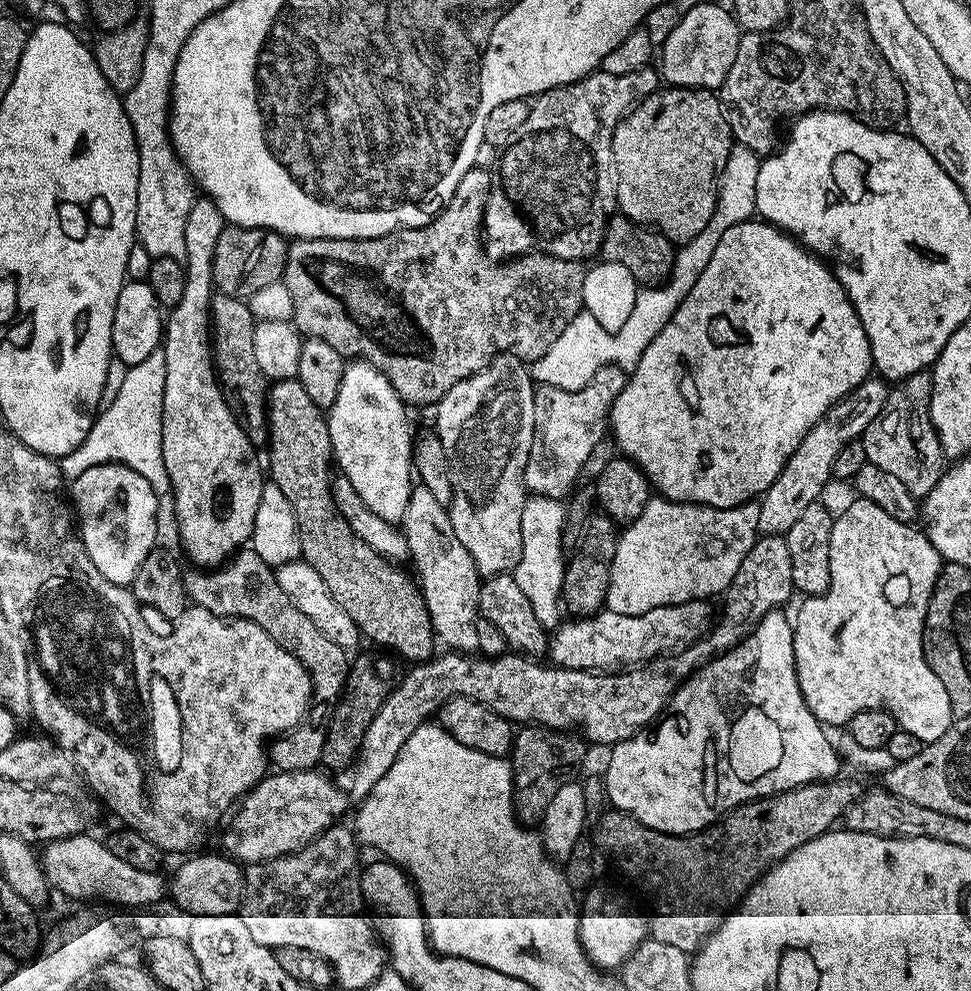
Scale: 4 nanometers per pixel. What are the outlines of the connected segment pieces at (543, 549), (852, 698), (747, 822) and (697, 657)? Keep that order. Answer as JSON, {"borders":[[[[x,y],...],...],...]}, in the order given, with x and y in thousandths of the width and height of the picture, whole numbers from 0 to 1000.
{"borders":[[[[548,498],[541,504],[538,515],[538,559],[529,580],[538,599],[542,599],[546,612],[550,612],[554,628],[558,628],[562,636],[572,635],[579,626],[579,587],[583,568],[581,514],[582,510],[577,505]]],[[[882,503],[882,506],[866,521],[862,520],[858,524],[857,538],[855,539],[855,571],[857,572],[855,575],[855,591],[844,601],[831,602],[827,606],[829,609],[821,616],[820,622],[818,618],[816,651],[820,657],[820,665],[825,671],[832,670],[835,666],[840,670],[844,670],[849,666],[849,678],[853,681],[849,686],[849,694],[853,698],[835,698],[835,696],[832,696],[828,699],[830,712],[834,712],[834,716],[843,725],[846,731],[850,733],[856,733],[856,731],[869,733],[880,725],[880,720],[884,720],[888,716],[910,714],[923,727],[926,738],[941,741],[941,745],[945,745],[949,752],[954,752],[970,745],[970,741],[974,741],[974,737],[980,732],[982,724],[978,716],[978,704],[974,704],[974,692],[966,684],[966,680],[962,680],[962,676],[956,671],[954,665],[952,626],[956,623],[956,608],[960,602],[964,585],[968,581],[970,563],[966,559],[966,555],[962,555],[962,551],[956,546],[955,540],[949,534],[946,537],[945,534],[939,532],[943,531],[912,519],[912,515],[908,515],[908,511],[900,511],[900,507],[889,503]]],[[[858,785],[852,789],[841,789],[839,791],[827,791],[821,795],[815,795],[808,799],[802,799],[796,803],[787,803],[783,807],[769,807],[767,811],[761,811],[759,815],[753,816],[749,821],[743,822],[737,830],[724,836],[722,840],[709,840],[705,844],[695,844],[689,840],[679,840],[669,834],[665,834],[661,829],[657,829],[649,821],[644,819],[635,819],[633,817],[626,817],[626,820],[619,825],[614,831],[614,846],[612,845],[612,852],[615,857],[618,856],[631,868],[632,871],[639,875],[639,880],[656,896],[657,899],[663,903],[665,911],[671,915],[671,921],[666,921],[665,924],[665,940],[668,946],[678,951],[686,951],[689,955],[694,955],[697,959],[713,963],[725,954],[726,949],[733,943],[733,939],[742,935],[742,931],[746,929],[747,924],[751,919],[761,913],[763,907],[769,900],[779,893],[780,888],[791,879],[792,876],[800,873],[803,869],[808,868],[811,864],[818,858],[822,858],[822,854],[826,854],[830,850],[834,850],[838,846],[842,846],[847,841],[854,839],[858,835],[857,831],[866,826],[869,818],[875,812],[882,810],[884,796],[873,787],[865,787],[866,785]]],[[[784,540],[768,563],[764,563],[756,587],[752,587],[750,596],[745,598],[746,622],[738,621],[729,637],[709,653],[695,660],[675,662],[673,666],[646,676],[619,680],[614,676],[552,670],[556,668],[527,656],[506,664],[461,656],[456,659],[458,662],[449,660],[443,666],[425,669],[421,673],[424,675],[413,686],[411,683],[389,720],[374,732],[375,744],[367,765],[363,774],[353,780],[358,799],[349,795],[340,784],[333,783],[338,781],[330,777],[281,778],[256,795],[254,802],[242,812],[237,823],[239,828],[231,840],[230,859],[248,873],[258,874],[298,864],[313,856],[349,828],[346,826],[358,815],[358,803],[364,809],[370,809],[382,801],[393,781],[406,773],[406,765],[410,765],[418,745],[422,745],[433,731],[448,724],[465,702],[479,702],[496,708],[517,725],[536,733],[590,739],[611,752],[640,751],[661,735],[668,734],[688,711],[689,704],[718,674],[763,650],[781,628],[789,624],[789,620],[806,615],[807,608],[818,601],[817,583],[811,544]]]]}

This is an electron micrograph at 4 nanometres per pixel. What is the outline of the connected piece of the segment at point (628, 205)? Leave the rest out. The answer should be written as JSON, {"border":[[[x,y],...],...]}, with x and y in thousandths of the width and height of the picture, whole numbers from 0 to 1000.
{"border":[[[684,87],[656,105],[635,125],[630,136],[630,158],[637,191],[634,208],[648,222],[670,228],[693,244],[713,242],[723,232],[737,211],[737,183],[755,147],[754,129],[740,96],[728,89]]]}

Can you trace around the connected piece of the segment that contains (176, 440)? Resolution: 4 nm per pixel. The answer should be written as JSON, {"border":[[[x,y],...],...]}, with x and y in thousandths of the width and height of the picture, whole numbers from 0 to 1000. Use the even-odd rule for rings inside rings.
{"border":[[[199,201],[196,217],[192,219],[192,293],[187,293],[187,302],[172,316],[168,328],[171,390],[167,462],[177,487],[175,502],[181,512],[185,549],[197,568],[207,575],[230,569],[258,546],[262,519],[266,519],[266,507],[274,487],[269,465],[268,468],[264,465],[265,453],[255,445],[255,439],[231,404],[218,362],[218,265],[220,248],[225,248],[231,229],[232,220],[218,202]]]}

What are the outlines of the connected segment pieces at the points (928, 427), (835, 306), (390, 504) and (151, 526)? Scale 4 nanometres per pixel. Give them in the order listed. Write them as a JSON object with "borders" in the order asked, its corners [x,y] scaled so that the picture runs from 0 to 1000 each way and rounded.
{"borders":[[[[959,374],[937,377],[916,395],[904,422],[892,430],[888,441],[894,467],[921,478],[944,503],[956,501],[974,475],[974,461],[958,420],[959,401]]],[[[775,220],[760,228],[752,228],[752,232],[744,236],[735,257],[727,272],[723,272],[719,285],[715,285],[711,297],[704,299],[704,304],[698,313],[694,313],[678,341],[665,349],[659,364],[644,382],[641,398],[636,398],[630,408],[628,440],[634,445],[635,453],[662,474],[668,489],[675,495],[677,492],[683,504],[696,505],[700,509],[725,509],[728,513],[758,513],[761,509],[778,506],[791,495],[801,478],[805,478],[814,458],[822,454],[822,446],[834,438],[836,431],[864,404],[880,395],[889,383],[895,382],[899,374],[898,361],[892,333],[888,333],[888,325],[856,269],[839,254],[832,253],[819,238],[813,238],[798,226]]],[[[377,363],[359,366],[352,377],[352,390],[348,390],[348,402],[342,412],[337,413],[338,433],[345,467],[350,467],[349,475],[360,482],[360,487],[369,498],[373,498],[373,507],[389,519],[389,523],[398,523],[405,527],[415,526],[416,516],[422,507],[422,498],[426,491],[426,473],[424,470],[424,449],[426,436],[420,433],[418,409],[412,399],[402,390],[402,385],[391,376],[391,372]]],[[[102,468],[93,470],[93,474],[80,478],[80,482],[73,485],[72,505],[76,510],[77,524],[80,526],[80,540],[87,548],[89,559],[93,559],[93,567],[101,571],[105,583],[118,589],[135,590],[136,584],[142,579],[142,571],[146,571],[150,559],[154,559],[154,555],[163,549],[161,545],[163,497],[154,490],[154,486],[150,486],[150,482],[146,482],[146,478],[134,474],[128,468]]]]}

